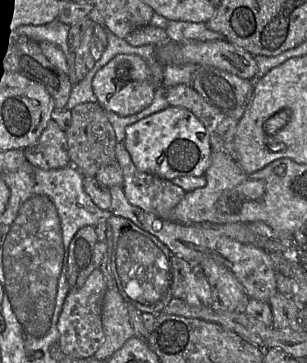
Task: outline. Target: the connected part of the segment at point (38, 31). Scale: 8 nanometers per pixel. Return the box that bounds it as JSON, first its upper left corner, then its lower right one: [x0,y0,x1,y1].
[23,19,74,80]

